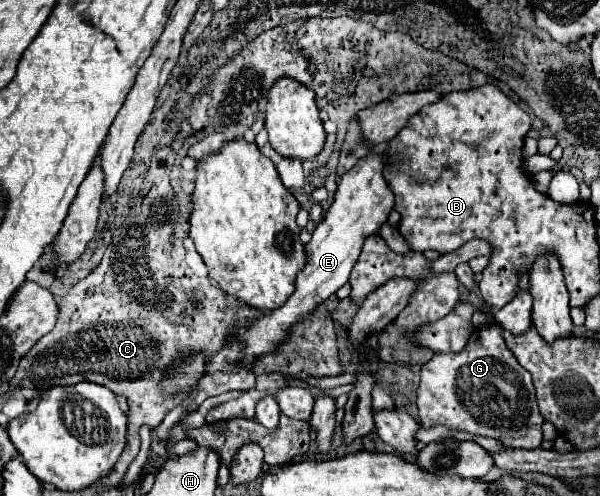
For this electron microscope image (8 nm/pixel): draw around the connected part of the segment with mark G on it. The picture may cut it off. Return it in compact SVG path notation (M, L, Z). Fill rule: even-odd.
M498 323L476 329L460 353L434 353L434 359L422 365L416 405L422 427L446 425L492 437L506 447L536 449L542 443L544 419L538 411L532 377L506 347Z

